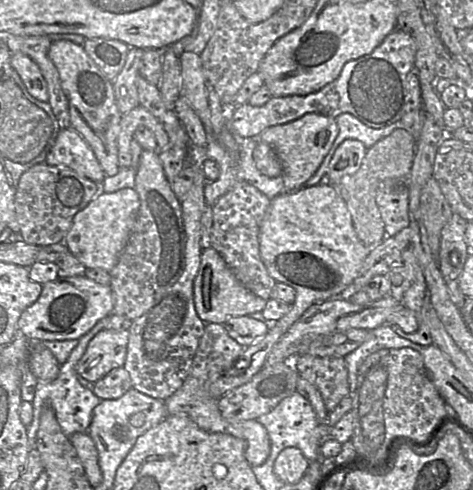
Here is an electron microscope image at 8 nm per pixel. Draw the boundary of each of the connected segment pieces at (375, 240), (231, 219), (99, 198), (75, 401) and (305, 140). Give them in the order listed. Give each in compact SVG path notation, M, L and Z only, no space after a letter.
M398 128L367 149L361 166L354 174L342 178L338 185L333 185L347 204L359 239L370 248L381 243L386 237L391 237L386 235L376 203L378 186L387 178L408 178L415 150L416 139L410 130Z
M239 181L212 206L211 246L224 258L237 279L252 293L268 300L277 282L264 265L259 250L259 231L271 199L255 186Z
M123 188L113 193L100 192L75 214L64 243L86 268L102 268L110 272L128 242L139 208L140 197L134 188Z
M87 332L79 339L77 346L71 351L66 362L60 365L59 374L55 380L51 382L38 380L34 399L31 402L33 405L33 417L31 423L27 426L27 439L30 447L35 445L41 412L47 406L53 409L62 432L68 438L77 432L88 432L92 421L93 410L101 402L101 399L93 391L83 387L79 383L76 366L92 338L93 333Z
M316 113L283 125L272 126L259 135L259 140L271 146L282 164L286 191L296 191L316 172L338 135L336 120Z

